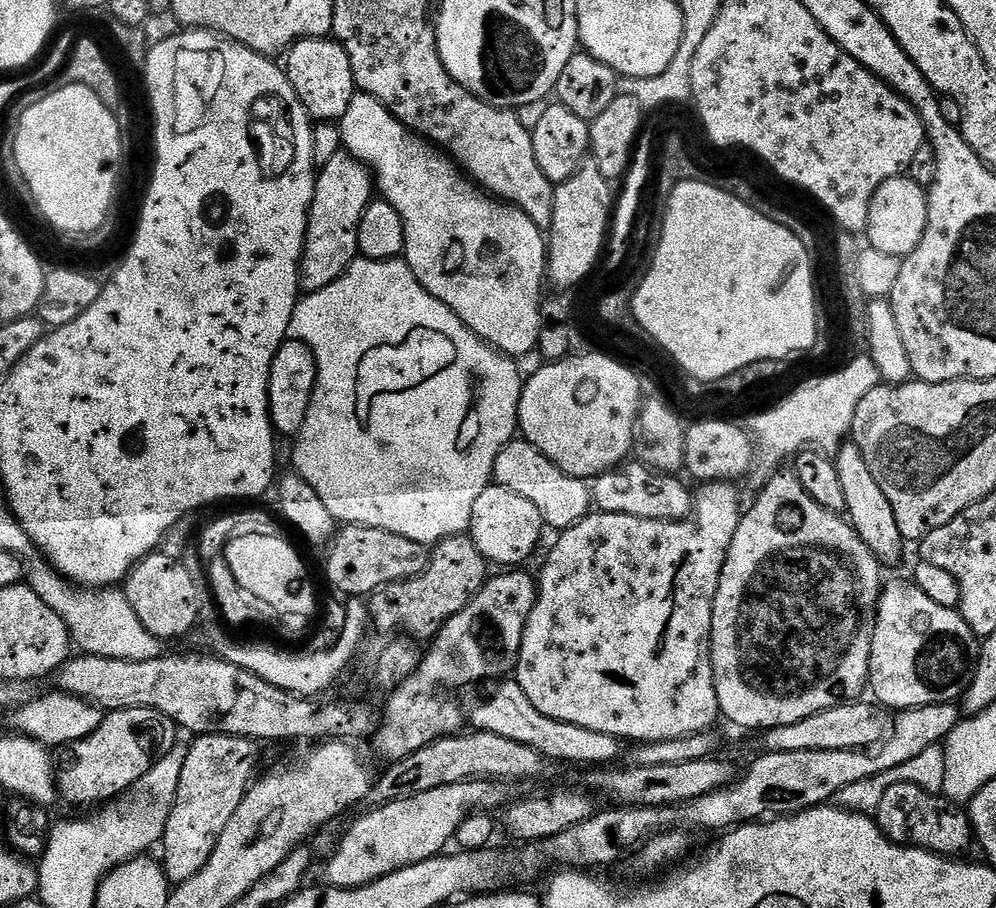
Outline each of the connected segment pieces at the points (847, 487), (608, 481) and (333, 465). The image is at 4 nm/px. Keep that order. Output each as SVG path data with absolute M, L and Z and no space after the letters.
M851 442L840 445L839 452L835 453L838 479L842 481L842 490L846 493L847 515L854 531L870 546L872 553L879 558L881 565L896 564L906 548L906 542L898 530L898 522L894 518L894 509L886 494L882 494L882 486L874 482L874 474L870 474L870 466L866 466L866 458L858 446Z
M625 462L591 481L592 503L601 512L617 512L647 520L682 520L692 511L693 493L676 474L651 471L645 464Z
M357 258L344 273L330 286L317 292L301 295L296 304L294 314L290 318L287 339L301 340L314 354L316 363L316 385L310 398L310 410L306 410L306 422L302 422L302 430L294 437L296 449L292 452L292 464L295 475L301 476L310 486L314 486L314 494L322 498L326 510L334 514L341 525L357 524L370 526L378 530L390 530L390 534L402 534L402 538L410 538L410 542L435 546L440 541L468 532L470 514L474 514L474 502L478 502L478 494L486 490L492 483L494 461L498 454L517 435L520 426L520 399L524 389L525 377L520 376L520 368L515 359L497 352L490 345L478 338L451 312L434 294L430 294L414 278L408 261L403 258L394 260L365 260Z

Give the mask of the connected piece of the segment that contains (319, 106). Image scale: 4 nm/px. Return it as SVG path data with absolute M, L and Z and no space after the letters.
M334 38L299 40L288 49L286 59L288 61L283 61L282 67L309 117L316 122L338 122L342 119L350 102L358 95L350 54L346 54L342 45Z

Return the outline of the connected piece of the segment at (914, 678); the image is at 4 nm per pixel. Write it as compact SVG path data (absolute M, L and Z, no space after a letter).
M914 582L887 585L876 607L868 667L870 692L888 710L959 701L976 670L980 646L957 609L938 606Z

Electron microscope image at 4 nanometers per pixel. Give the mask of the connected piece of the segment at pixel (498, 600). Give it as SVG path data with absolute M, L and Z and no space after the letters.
M504 570L499 574L501 576L493 575L488 579L471 602L440 627L440 631L427 645L428 653L425 651L421 655L414 671L391 689L392 697L388 705L382 708L381 724L374 733L376 748L385 756L385 761L395 762L406 758L414 754L414 750L422 750L422 746L444 736L455 736L465 727L466 712L460 709L458 701L451 700L446 693L436 693L439 688L447 684L476 684L479 680L500 682L515 673L522 634L526 630L526 618L530 618L530 610L534 610L537 581L533 577L531 580L524 570Z

